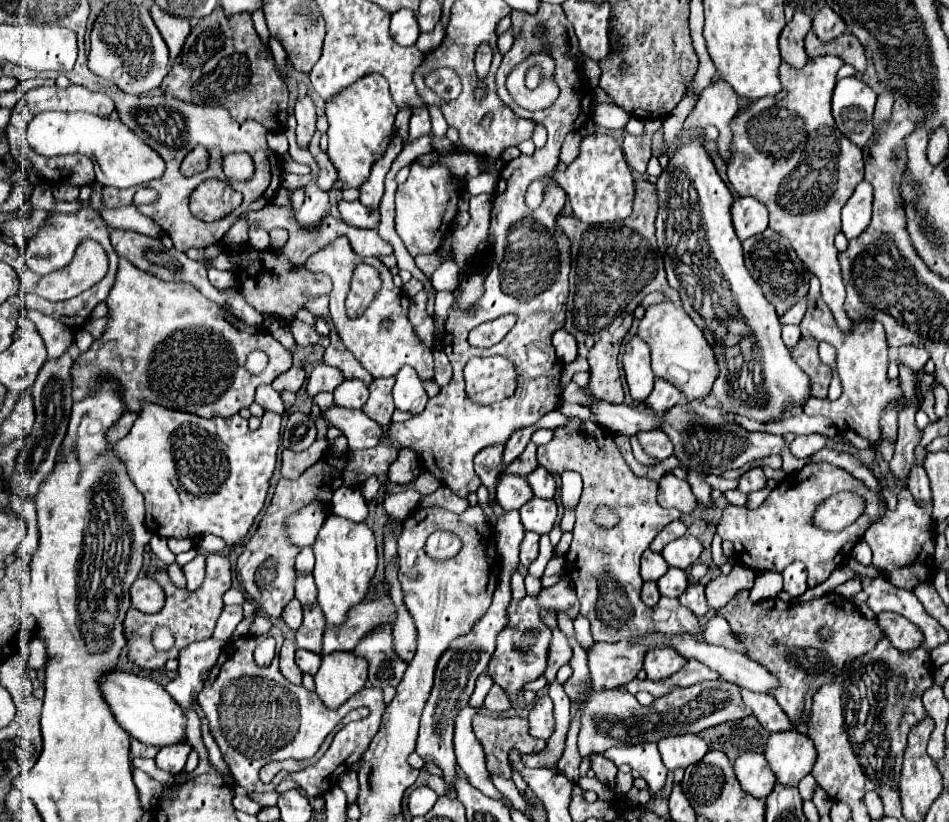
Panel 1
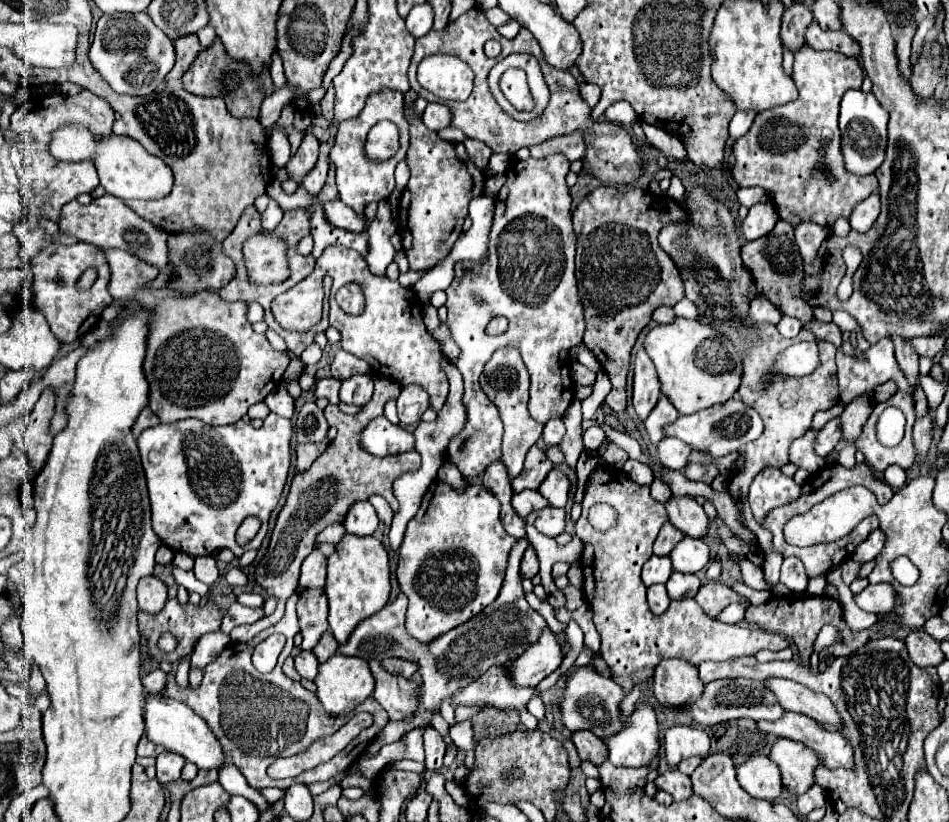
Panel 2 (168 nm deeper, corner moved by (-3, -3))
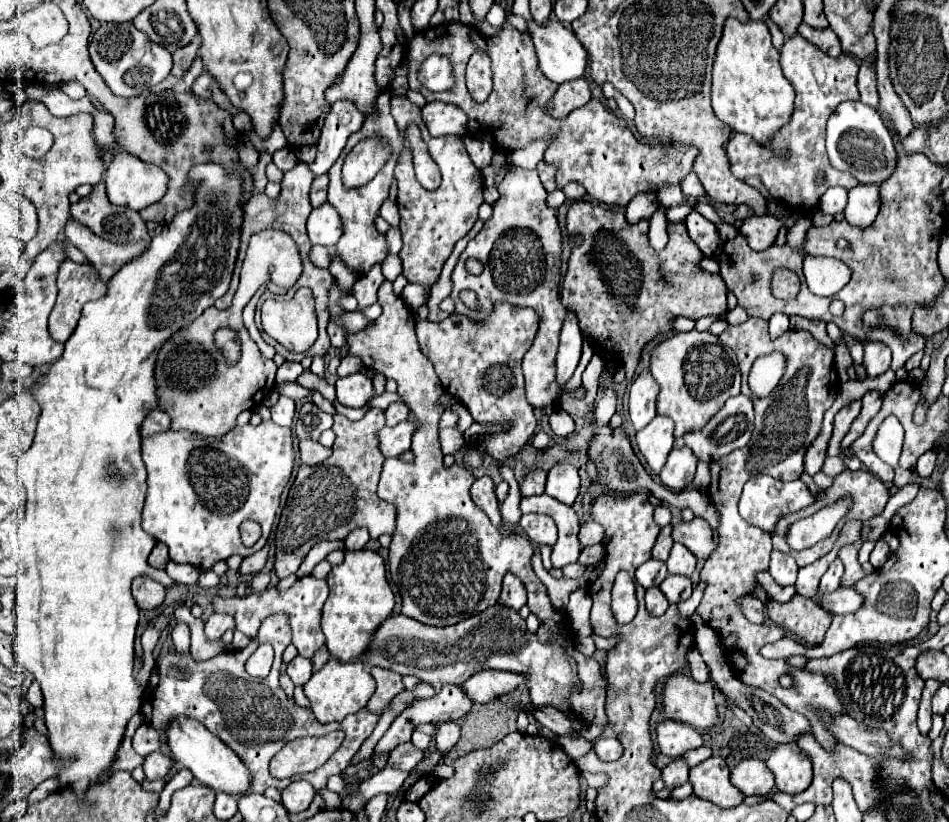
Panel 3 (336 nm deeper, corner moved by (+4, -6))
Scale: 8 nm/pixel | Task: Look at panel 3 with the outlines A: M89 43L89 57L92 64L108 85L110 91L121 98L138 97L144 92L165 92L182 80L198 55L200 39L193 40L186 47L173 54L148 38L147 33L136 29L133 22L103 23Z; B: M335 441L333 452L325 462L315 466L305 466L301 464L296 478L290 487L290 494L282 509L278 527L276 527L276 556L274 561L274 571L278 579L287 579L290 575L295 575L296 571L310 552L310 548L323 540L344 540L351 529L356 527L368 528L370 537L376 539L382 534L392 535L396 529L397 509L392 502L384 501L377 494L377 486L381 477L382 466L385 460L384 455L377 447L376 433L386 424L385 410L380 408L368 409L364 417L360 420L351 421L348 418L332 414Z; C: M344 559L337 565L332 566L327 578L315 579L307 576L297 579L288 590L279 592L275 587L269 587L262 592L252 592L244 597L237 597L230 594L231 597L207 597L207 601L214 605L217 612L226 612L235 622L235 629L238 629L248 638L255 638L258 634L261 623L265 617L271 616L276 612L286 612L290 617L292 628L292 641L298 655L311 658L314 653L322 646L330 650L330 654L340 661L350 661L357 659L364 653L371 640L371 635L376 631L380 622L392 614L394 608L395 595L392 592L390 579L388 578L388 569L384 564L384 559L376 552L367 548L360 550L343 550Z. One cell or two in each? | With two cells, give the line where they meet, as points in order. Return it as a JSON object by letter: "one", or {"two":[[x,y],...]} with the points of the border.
{"A":{"two":[[173,54],[170,71],[150,90]]},"B":"one","C":{"two":[[327,578],[328,593],[320,614],[320,628],[324,636],[325,645]]}}

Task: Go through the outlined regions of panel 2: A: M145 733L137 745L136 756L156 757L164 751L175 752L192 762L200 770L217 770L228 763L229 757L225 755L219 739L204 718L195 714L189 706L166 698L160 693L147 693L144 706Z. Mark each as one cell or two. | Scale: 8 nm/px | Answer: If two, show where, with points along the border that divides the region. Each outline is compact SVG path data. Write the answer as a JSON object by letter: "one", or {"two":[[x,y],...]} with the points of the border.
{"A":{"two":[[144,735],[153,743],[161,744],[166,750]]}}

